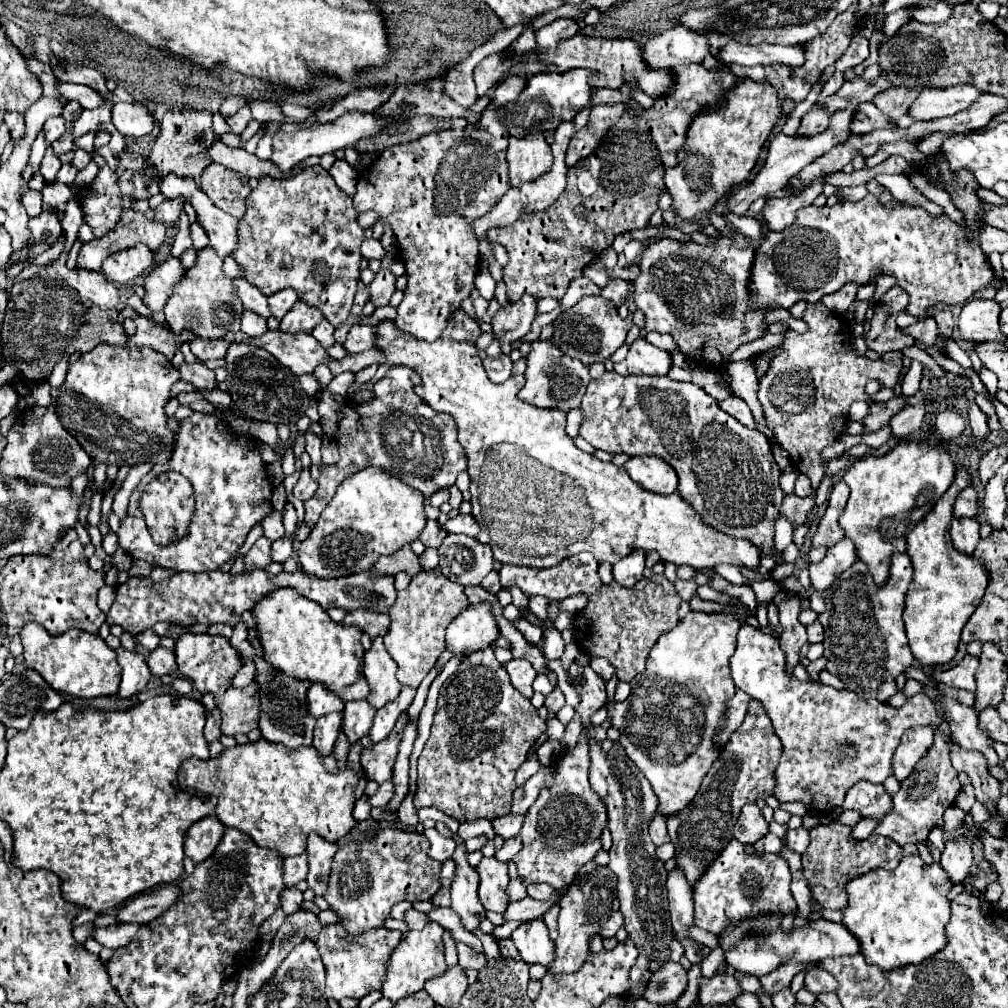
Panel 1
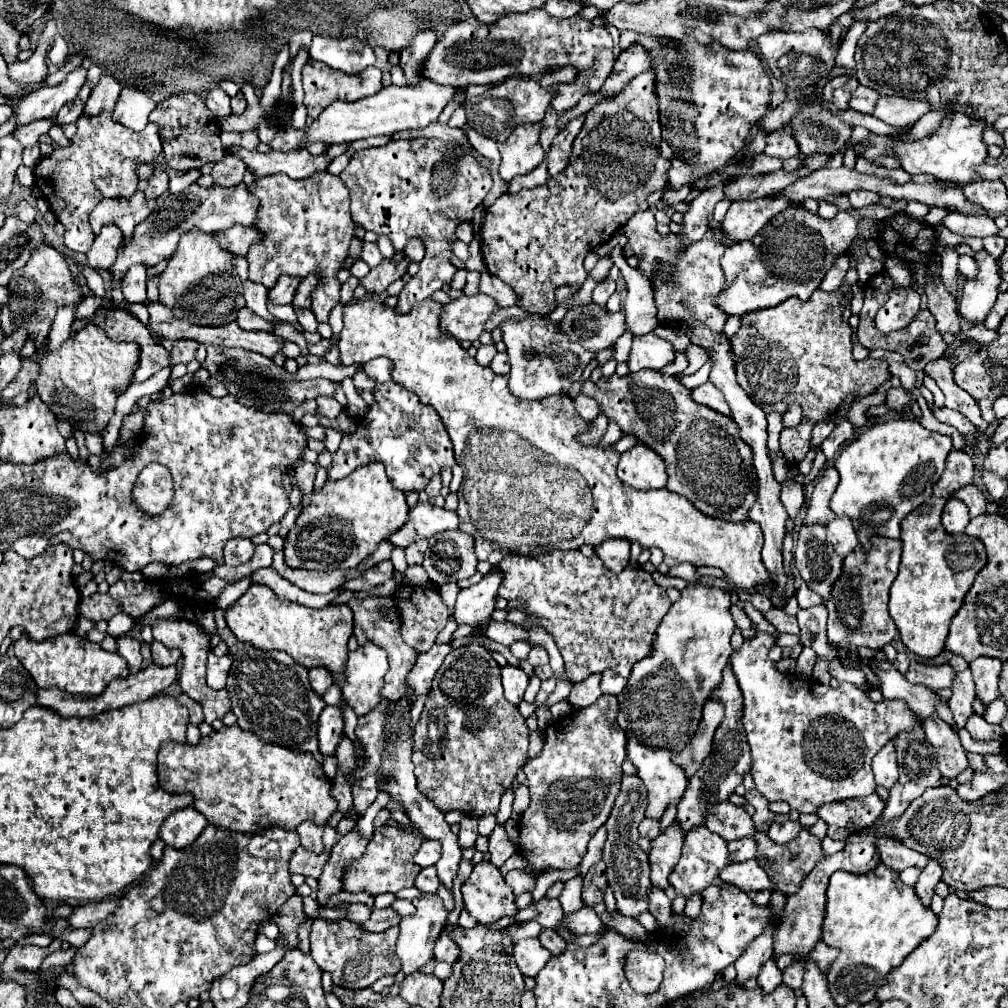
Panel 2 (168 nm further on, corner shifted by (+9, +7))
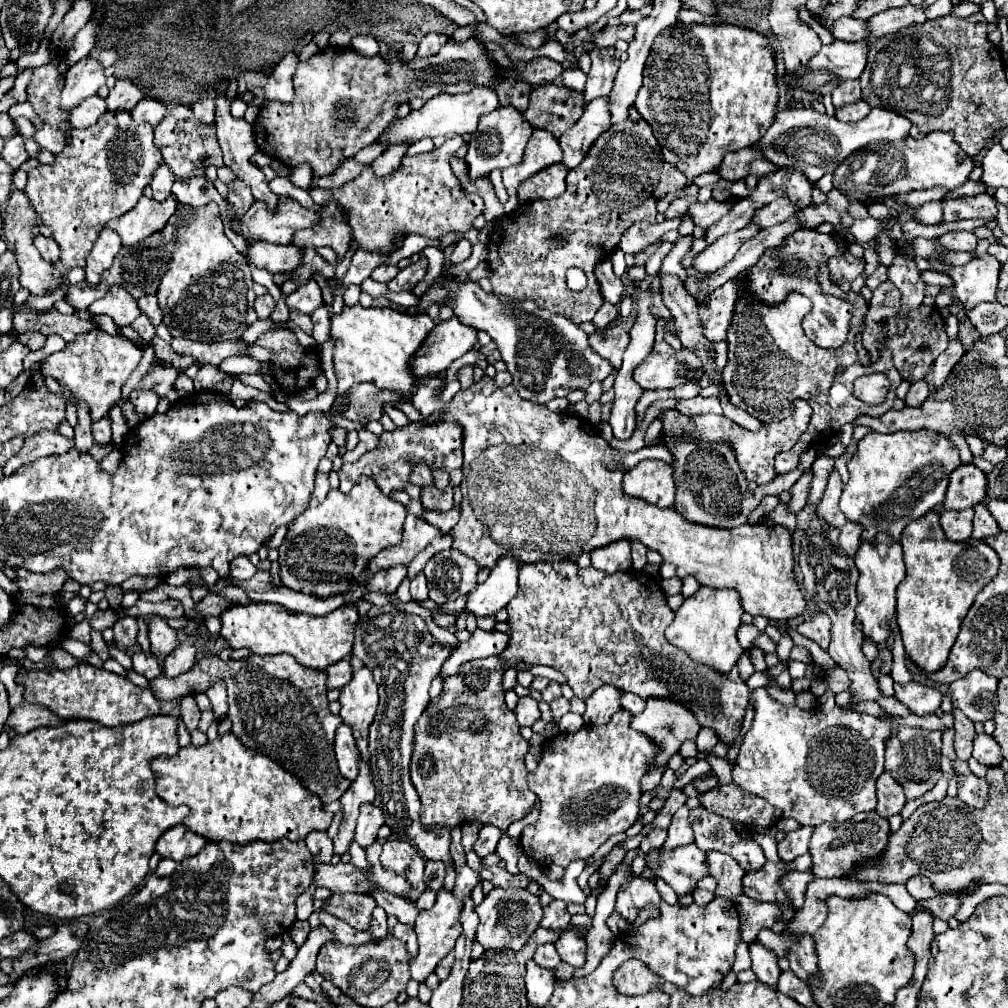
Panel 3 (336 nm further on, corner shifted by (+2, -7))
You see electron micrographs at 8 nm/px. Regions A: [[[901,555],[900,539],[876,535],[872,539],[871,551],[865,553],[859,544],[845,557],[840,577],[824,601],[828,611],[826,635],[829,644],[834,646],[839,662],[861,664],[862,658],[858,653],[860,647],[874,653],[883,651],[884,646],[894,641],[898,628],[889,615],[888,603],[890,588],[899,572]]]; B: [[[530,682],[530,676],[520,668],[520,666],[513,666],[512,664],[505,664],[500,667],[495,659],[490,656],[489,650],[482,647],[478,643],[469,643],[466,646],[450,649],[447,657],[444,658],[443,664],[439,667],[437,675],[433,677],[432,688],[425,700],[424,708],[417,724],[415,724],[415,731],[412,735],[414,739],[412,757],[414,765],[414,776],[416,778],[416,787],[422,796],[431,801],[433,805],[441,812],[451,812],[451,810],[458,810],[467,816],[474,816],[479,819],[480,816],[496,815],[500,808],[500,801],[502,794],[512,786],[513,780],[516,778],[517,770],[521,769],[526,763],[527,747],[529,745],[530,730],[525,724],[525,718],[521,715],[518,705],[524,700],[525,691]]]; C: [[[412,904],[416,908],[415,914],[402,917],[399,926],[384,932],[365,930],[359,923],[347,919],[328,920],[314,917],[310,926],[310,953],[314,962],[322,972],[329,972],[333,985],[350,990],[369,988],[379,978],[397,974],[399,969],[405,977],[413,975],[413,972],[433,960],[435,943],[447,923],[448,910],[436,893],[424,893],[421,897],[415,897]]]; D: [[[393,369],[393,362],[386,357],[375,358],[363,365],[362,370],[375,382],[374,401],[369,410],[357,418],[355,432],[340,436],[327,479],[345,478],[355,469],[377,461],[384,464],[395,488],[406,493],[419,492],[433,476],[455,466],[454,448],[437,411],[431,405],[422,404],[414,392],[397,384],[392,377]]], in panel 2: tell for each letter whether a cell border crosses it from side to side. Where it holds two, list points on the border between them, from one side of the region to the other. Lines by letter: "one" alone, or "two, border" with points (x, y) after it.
A: one
B: two, border (500, 667), (499, 675), (501, 677), (503, 696), (511, 703), (517, 705)
C: two, border (398, 926), (399, 932), (393, 953), (400, 964), (400, 968)
D: one

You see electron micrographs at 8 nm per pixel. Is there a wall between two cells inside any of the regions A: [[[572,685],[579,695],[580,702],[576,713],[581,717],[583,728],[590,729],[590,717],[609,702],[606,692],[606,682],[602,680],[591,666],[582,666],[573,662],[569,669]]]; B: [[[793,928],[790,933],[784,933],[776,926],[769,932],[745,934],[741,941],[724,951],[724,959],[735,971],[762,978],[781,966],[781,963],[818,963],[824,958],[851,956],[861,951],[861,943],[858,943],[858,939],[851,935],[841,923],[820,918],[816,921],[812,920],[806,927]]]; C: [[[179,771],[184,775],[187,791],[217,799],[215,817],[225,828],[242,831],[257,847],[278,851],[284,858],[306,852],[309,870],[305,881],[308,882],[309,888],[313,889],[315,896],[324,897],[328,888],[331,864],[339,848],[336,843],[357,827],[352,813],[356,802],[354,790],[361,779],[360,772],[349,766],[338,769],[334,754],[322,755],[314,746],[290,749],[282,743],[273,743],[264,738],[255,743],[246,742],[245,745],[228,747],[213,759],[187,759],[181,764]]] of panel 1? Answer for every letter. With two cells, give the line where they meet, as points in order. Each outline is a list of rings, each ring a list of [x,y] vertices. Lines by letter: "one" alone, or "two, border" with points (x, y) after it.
A: one
B: one
C: two, border (335, 843), (312, 831), (306, 837), (306, 851)

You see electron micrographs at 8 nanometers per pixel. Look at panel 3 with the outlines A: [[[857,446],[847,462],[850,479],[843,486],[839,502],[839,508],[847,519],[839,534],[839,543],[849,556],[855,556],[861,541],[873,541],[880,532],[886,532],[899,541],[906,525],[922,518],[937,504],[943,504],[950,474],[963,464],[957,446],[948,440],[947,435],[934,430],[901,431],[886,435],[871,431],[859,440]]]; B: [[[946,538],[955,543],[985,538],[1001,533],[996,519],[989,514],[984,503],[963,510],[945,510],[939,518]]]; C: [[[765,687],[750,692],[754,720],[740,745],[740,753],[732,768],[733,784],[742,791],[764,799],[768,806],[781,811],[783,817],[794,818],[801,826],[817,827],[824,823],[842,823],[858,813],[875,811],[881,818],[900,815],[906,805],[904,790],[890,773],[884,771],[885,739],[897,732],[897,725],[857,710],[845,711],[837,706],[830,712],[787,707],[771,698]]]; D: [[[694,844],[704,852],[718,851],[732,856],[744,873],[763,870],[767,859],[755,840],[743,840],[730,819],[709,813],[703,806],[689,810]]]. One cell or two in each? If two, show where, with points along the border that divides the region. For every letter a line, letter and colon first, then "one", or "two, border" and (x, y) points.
A: two, border (847, 520), (856, 521), (862, 527), (861, 540)
B: two, border (973, 509), (972, 523), (972, 537)
C: two, border (885, 771), (877, 778), (875, 783), (875, 810)
D: one

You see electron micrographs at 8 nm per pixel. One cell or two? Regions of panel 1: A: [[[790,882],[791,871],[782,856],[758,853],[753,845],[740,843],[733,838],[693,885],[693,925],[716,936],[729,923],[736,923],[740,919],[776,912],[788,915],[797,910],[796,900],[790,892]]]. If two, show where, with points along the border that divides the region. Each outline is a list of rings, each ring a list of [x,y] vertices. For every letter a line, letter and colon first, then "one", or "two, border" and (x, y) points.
A: one

